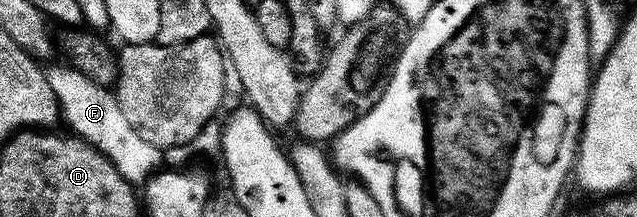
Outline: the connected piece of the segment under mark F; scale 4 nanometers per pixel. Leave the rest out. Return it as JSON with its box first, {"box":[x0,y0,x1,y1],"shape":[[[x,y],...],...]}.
{"box":[46,66,163,184],"shape":[[[53,66],[46,69],[46,78],[51,86],[52,94],[56,96],[58,113],[65,118],[70,131],[76,137],[89,142],[103,156],[115,164],[117,171],[131,183],[144,184],[158,173],[163,166],[162,147],[150,144],[131,128],[127,116],[123,116],[116,95],[108,88],[87,80],[72,66]]]}

